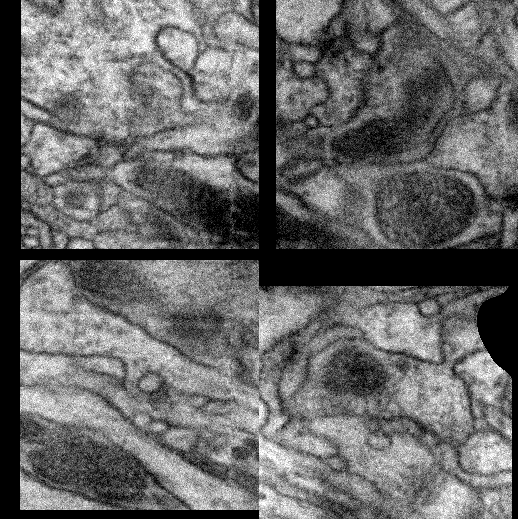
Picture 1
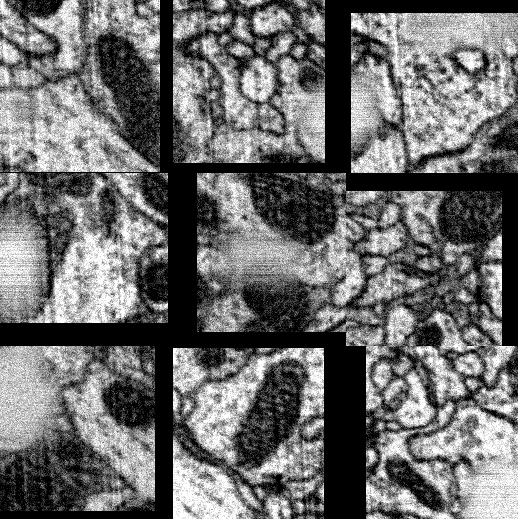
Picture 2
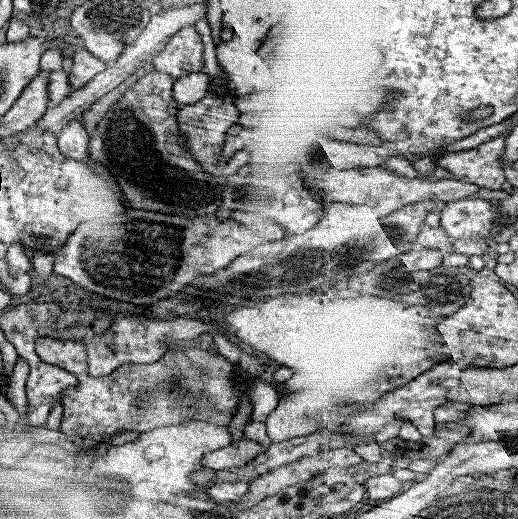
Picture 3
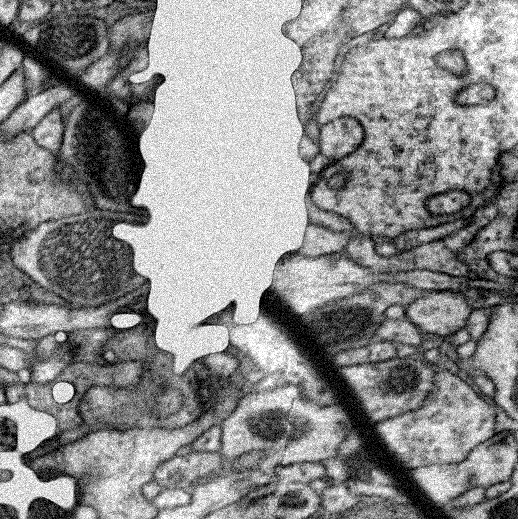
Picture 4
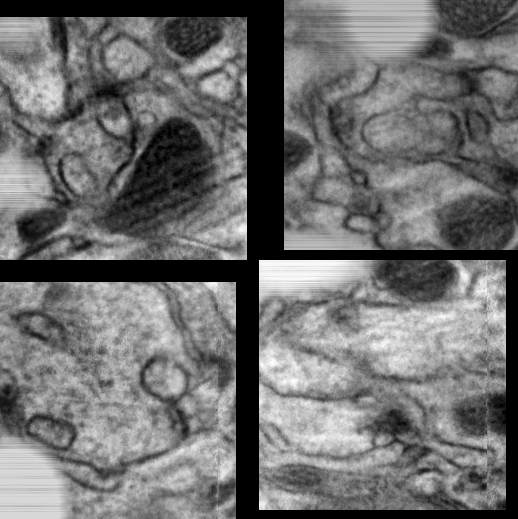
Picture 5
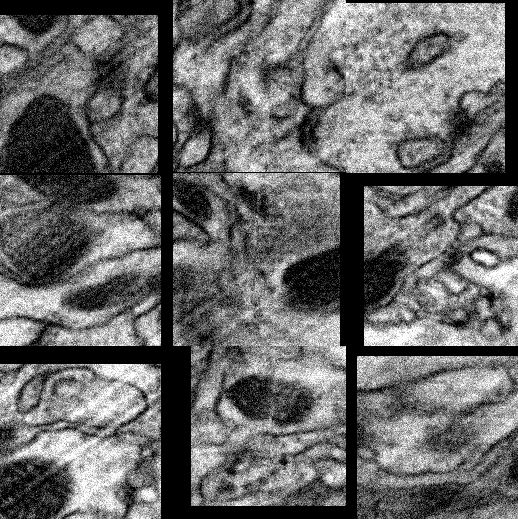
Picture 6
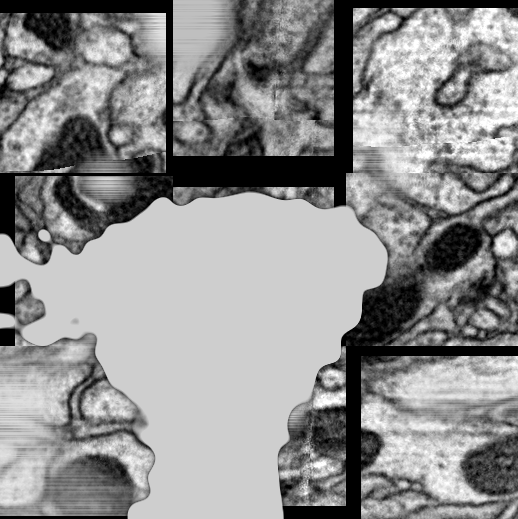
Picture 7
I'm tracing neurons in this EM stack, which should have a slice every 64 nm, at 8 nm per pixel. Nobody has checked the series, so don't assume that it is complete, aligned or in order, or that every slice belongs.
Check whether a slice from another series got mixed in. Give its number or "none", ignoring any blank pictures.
2

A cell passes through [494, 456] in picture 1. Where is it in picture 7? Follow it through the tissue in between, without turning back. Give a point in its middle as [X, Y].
[23, 486]

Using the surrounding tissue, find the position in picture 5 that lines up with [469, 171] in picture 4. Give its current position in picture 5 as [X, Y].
[31, 400]

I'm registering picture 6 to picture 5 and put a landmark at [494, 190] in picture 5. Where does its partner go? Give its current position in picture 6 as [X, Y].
[11, 455]

